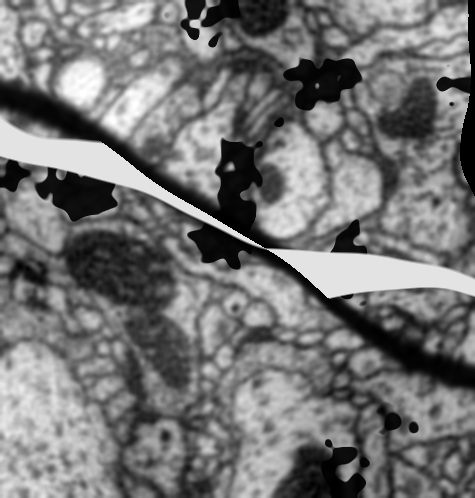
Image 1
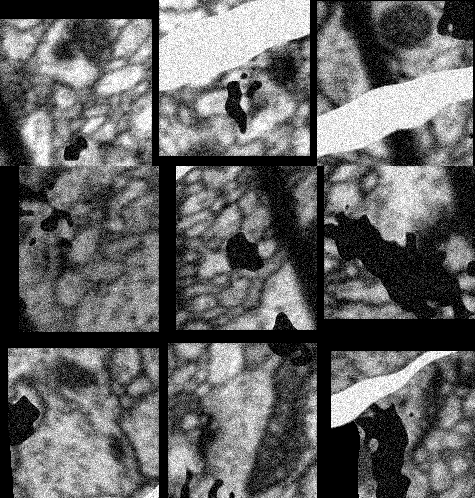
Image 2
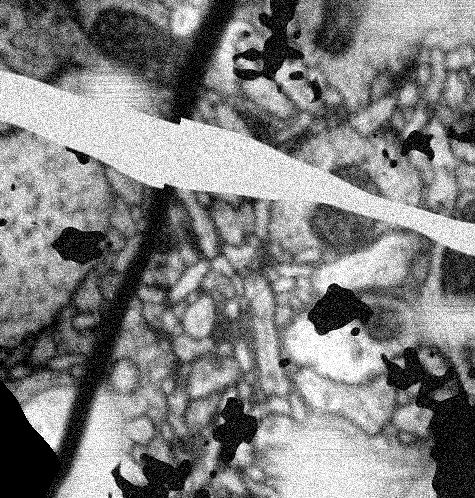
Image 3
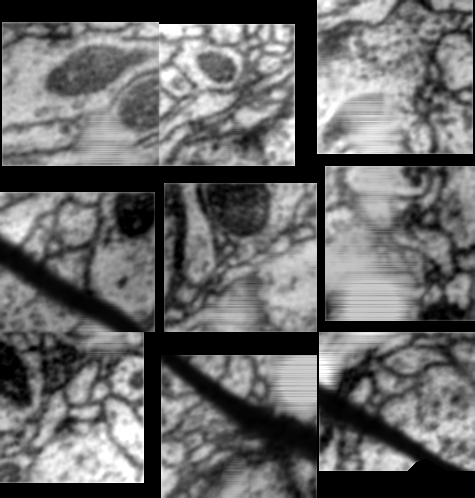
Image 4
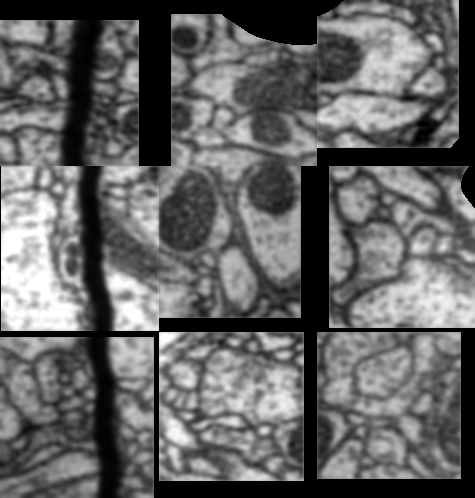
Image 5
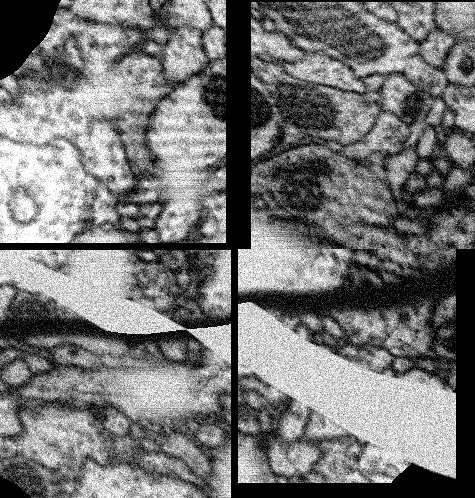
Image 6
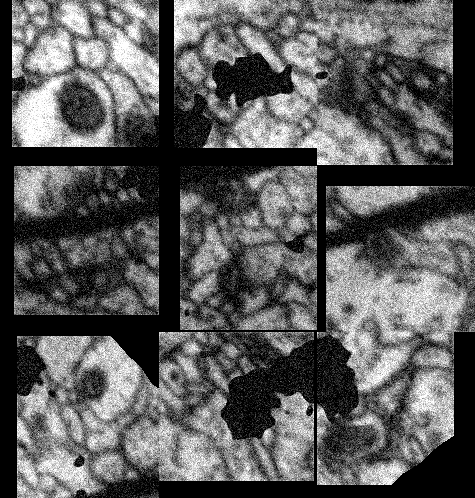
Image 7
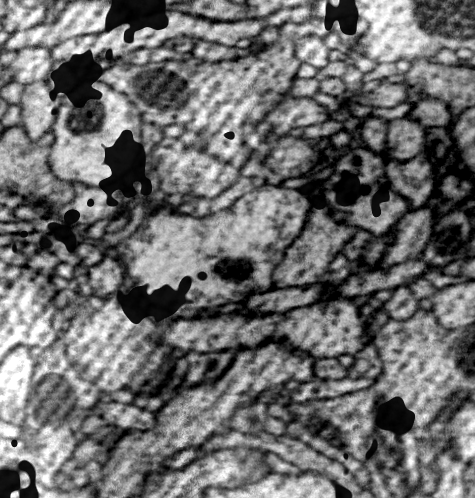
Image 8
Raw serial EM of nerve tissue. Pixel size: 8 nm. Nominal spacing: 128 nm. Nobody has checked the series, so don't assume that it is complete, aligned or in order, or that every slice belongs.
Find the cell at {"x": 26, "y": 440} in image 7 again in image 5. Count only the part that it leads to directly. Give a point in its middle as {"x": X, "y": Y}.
{"x": 371, "y": 115}

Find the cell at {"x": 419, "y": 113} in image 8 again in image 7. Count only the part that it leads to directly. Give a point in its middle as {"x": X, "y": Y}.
{"x": 437, "y": 358}

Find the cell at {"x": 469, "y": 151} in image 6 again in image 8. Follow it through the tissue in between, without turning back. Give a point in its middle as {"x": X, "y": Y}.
{"x": 309, "y": 50}

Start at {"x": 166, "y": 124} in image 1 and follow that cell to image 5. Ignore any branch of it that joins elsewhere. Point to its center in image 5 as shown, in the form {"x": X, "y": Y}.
{"x": 178, "y": 206}

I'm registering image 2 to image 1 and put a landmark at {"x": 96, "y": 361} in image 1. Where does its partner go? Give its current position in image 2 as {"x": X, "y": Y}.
{"x": 87, "y": 240}

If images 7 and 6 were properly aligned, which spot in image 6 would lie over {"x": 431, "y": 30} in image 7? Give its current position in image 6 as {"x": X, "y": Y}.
{"x": 205, "y": 384}

